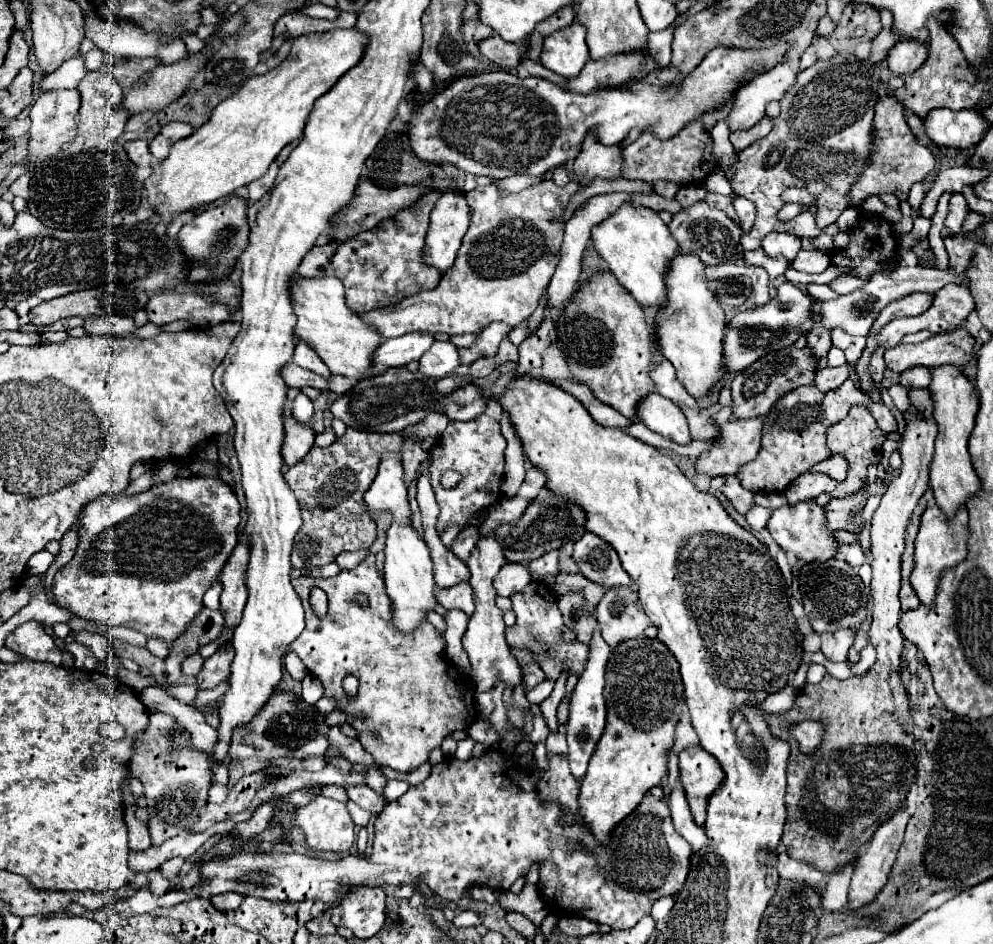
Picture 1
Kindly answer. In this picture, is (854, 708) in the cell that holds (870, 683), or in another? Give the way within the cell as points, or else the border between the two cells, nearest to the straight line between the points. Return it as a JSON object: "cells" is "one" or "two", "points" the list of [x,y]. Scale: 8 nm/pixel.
{"cells":"one","points":[[861,696]]}

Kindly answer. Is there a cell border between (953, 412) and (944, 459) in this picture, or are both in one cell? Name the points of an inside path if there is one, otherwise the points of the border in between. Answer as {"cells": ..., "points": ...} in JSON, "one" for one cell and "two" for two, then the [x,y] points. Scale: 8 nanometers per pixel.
{"cells":"one","points":[[954,437]]}

